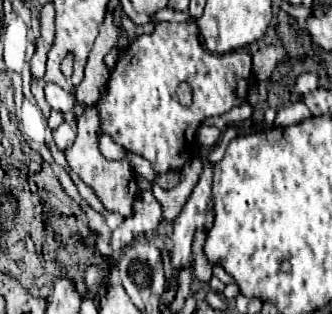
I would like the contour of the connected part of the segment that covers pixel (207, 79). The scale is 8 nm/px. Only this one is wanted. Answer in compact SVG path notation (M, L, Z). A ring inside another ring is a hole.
M191 18L189 22L159 22L151 34L141 34L133 40L119 56L117 66L111 72L107 82L107 92L99 98L99 116L101 116L101 134L113 138L115 144L123 146L125 150L143 156L153 164L157 174L169 170L181 170L191 160L191 146L195 138L195 130L201 122L209 116L219 116L229 112L231 108L241 106L253 84L253 62L247 50L235 50L229 54L211 54L199 42L199 28L197 20ZM181 82L191 86L193 102L191 106L183 106L177 98L177 88Z

